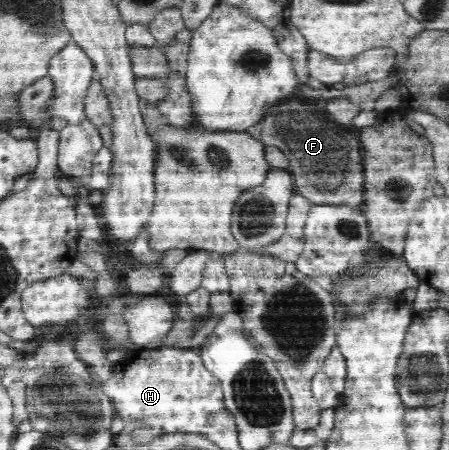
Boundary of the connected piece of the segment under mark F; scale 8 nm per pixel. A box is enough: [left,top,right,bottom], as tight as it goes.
[247,100,364,205]

